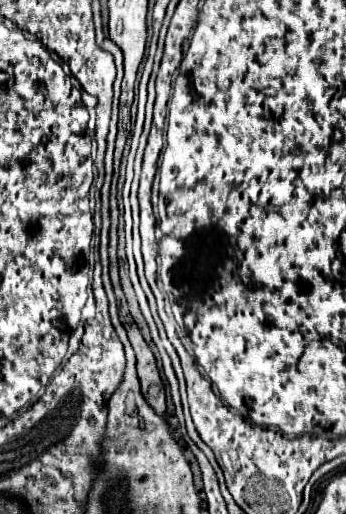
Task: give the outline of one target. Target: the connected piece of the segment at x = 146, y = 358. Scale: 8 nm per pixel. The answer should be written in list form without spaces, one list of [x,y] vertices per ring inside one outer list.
[[[121,319],[123,327],[127,329],[129,341],[133,343],[133,349],[137,353],[137,371],[139,371],[139,379],[141,379],[141,387],[143,391],[147,391],[149,385],[161,385],[161,377],[157,373],[157,365],[155,365],[155,357],[151,353],[151,349],[147,347],[145,339],[141,337],[139,329],[135,323],[129,323],[129,319]]]

